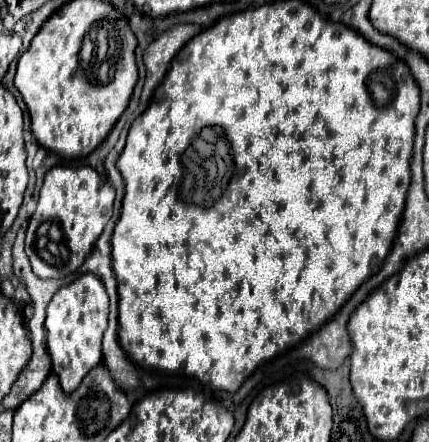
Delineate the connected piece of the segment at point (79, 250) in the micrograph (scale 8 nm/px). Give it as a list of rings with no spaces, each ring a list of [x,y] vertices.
[[[54,166],[48,170],[40,188],[38,208],[26,232],[26,256],[34,274],[40,278],[64,278],[76,272],[112,218],[112,204],[114,188],[94,168]]]

